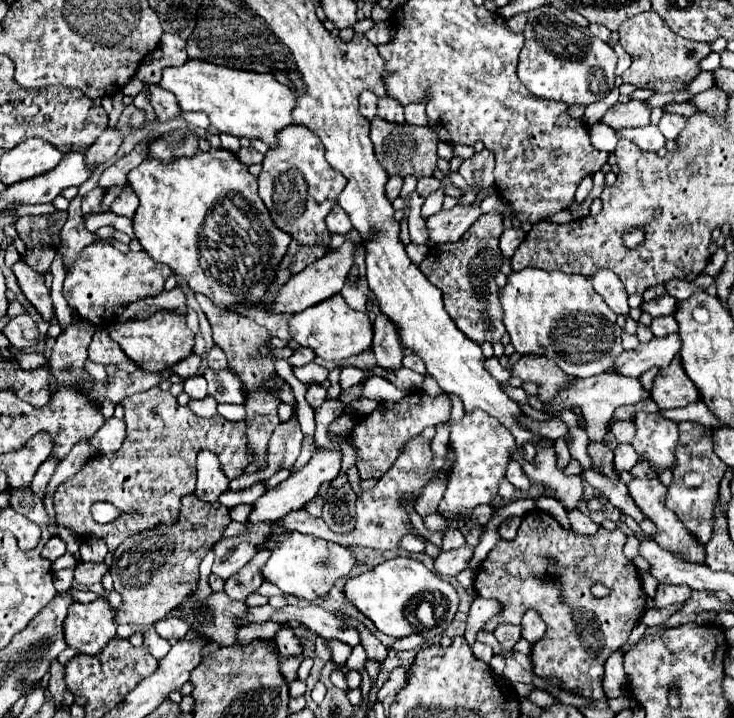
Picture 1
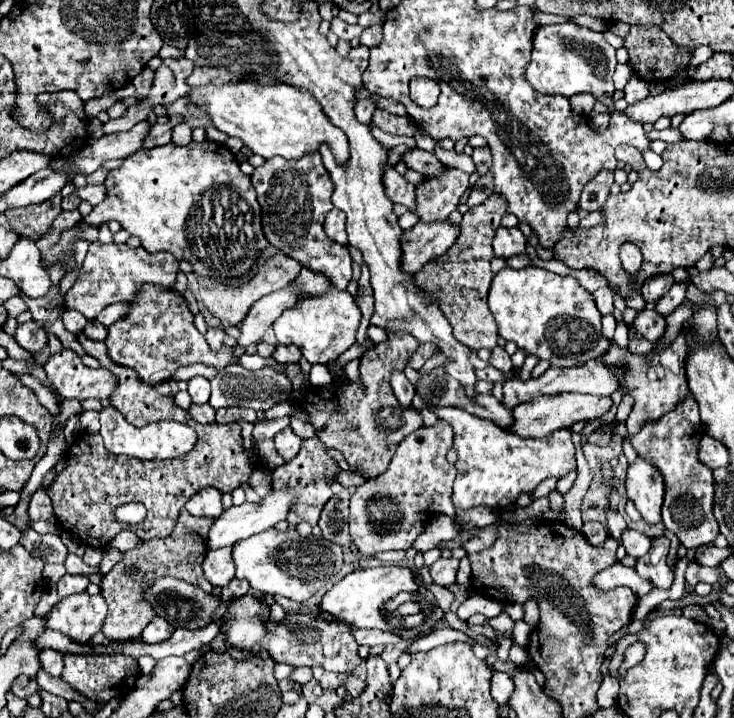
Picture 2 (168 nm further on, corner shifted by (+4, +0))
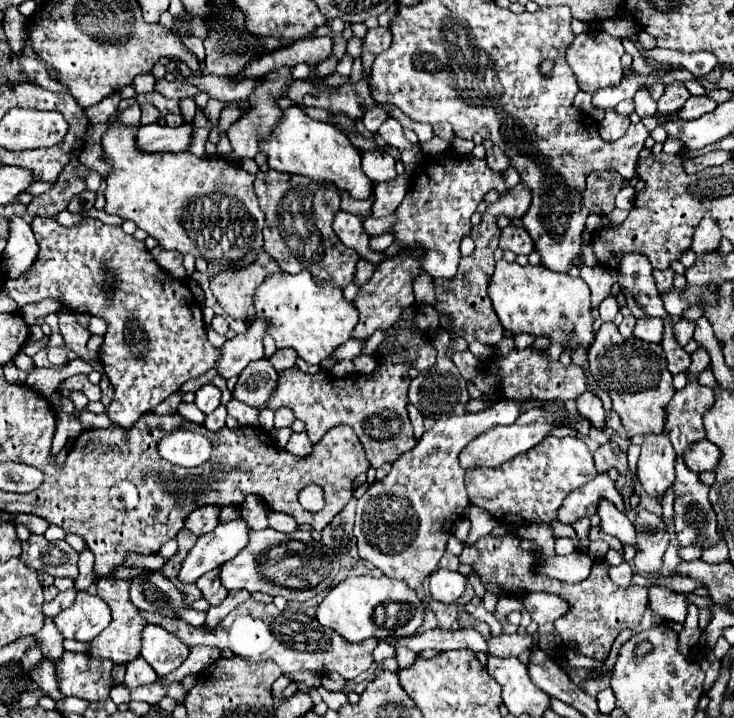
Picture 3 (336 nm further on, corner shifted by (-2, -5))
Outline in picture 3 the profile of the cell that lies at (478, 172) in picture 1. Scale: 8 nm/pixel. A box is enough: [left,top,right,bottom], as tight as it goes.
[486,147,510,171]

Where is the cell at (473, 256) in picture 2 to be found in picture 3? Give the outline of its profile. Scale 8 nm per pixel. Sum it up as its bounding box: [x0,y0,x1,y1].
[436,183,530,345]

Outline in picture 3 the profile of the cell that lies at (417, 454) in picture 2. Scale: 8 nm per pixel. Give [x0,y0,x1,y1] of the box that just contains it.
[354,401,522,591]

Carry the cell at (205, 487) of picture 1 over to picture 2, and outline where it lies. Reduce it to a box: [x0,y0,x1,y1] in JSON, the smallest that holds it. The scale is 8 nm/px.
[186,488,224,516]

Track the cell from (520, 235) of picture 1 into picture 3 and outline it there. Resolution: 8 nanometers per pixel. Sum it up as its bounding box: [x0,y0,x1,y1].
[500,225,534,255]

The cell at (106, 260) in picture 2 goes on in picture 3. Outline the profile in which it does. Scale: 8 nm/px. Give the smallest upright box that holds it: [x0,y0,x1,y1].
[150,245,186,279]

